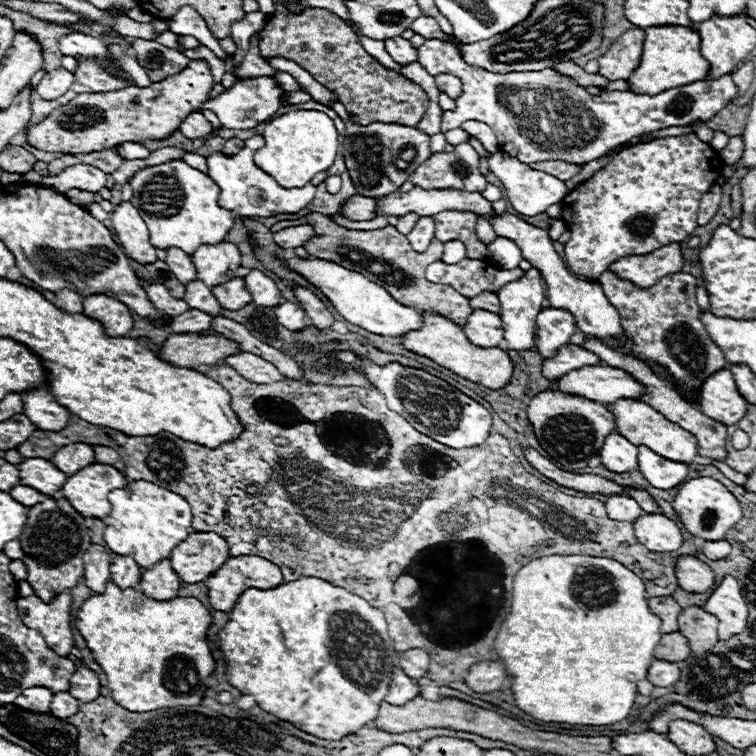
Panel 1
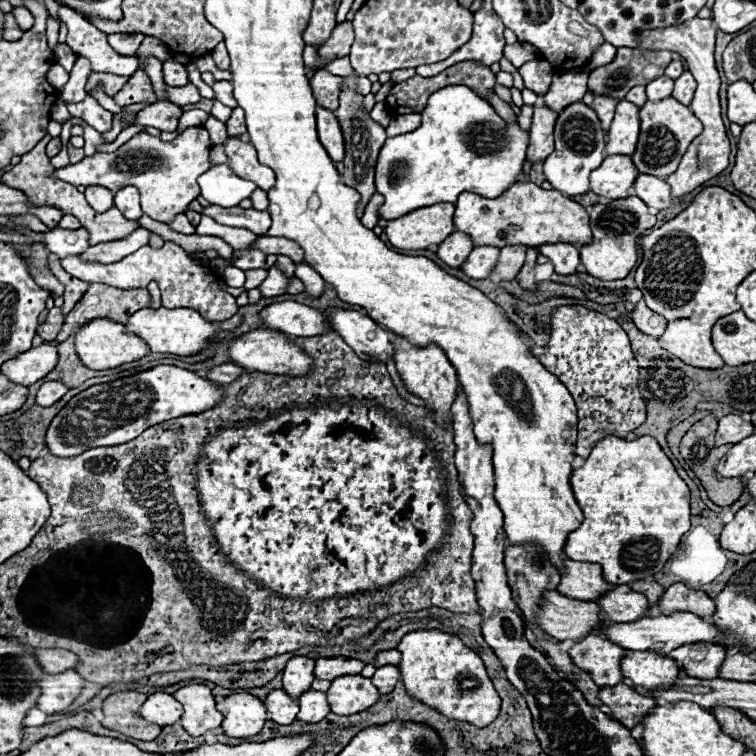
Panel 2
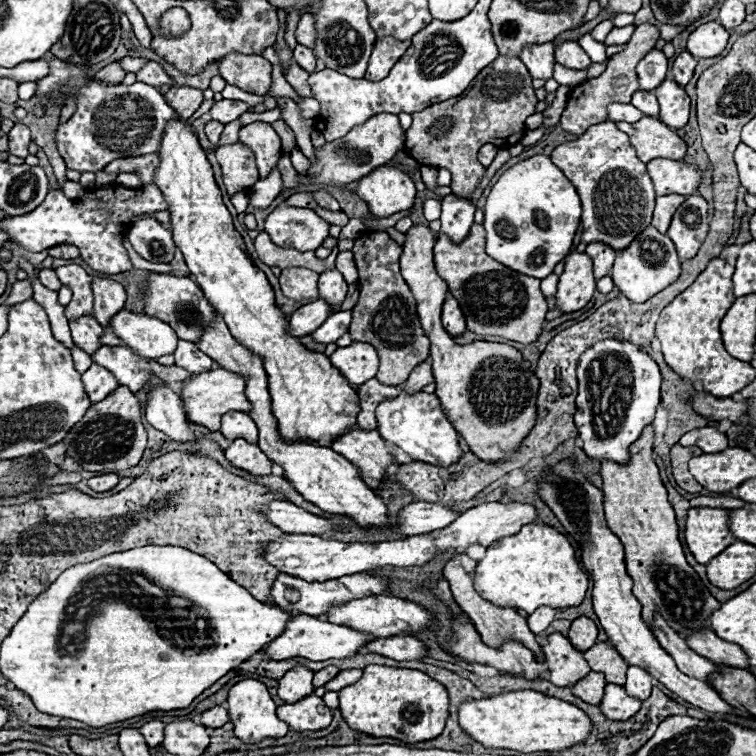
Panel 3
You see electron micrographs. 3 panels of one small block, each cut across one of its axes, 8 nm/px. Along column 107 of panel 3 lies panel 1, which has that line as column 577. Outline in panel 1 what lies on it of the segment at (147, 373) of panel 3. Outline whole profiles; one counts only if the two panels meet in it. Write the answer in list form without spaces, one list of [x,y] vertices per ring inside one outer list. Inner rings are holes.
[[[566,344],[566,346],[560,346],[560,350],[556,350],[552,358],[546,358],[542,362],[542,374],[544,378],[552,380],[568,374],[570,370],[576,370],[582,366],[594,366],[594,364],[602,364],[596,354],[584,350],[582,346]]]

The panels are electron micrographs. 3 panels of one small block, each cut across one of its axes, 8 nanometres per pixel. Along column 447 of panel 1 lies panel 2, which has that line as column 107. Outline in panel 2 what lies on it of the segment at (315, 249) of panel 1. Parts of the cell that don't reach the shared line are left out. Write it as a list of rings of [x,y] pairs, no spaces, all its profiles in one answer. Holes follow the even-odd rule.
[[[90,284],[90,288],[84,292],[80,302],[74,306],[70,314],[64,318],[64,326],[56,338],[56,342],[62,342],[70,334],[76,332],[84,322],[92,318],[110,318],[116,322],[126,322],[128,314],[134,314],[140,308],[150,306],[150,294],[146,288],[130,288],[120,290],[106,284]]]

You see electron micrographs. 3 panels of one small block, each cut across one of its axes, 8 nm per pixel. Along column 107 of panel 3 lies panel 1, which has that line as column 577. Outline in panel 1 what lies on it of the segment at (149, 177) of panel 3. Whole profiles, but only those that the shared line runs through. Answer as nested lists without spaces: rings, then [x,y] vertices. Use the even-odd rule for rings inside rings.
[[[548,160],[548,162],[534,162],[532,170],[544,170],[546,174],[552,174],[560,180],[570,180],[574,174],[578,174],[582,170],[582,166],[568,164],[562,160]]]

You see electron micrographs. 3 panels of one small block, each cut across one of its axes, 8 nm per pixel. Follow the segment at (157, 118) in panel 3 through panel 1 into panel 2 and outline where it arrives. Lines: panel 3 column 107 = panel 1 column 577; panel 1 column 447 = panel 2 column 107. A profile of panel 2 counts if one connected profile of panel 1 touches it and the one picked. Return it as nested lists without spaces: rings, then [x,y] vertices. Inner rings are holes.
[[[58,4],[58,18],[68,24],[68,46],[78,56],[88,58],[94,72],[108,72],[116,76],[130,76],[136,72],[138,58],[114,52],[114,48],[106,40],[106,34],[84,20],[82,14]],[[88,96],[80,104],[68,104],[68,110],[72,116],[86,120],[98,132],[108,132],[112,128],[112,114],[104,110],[92,96]]]

